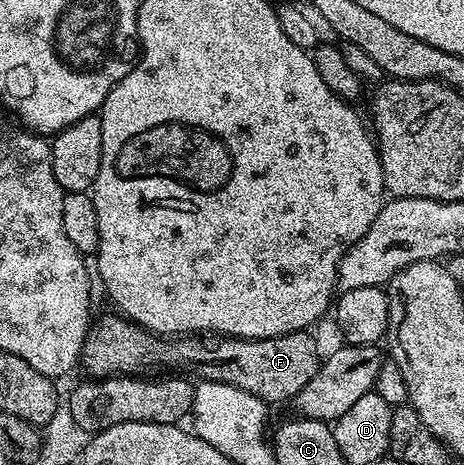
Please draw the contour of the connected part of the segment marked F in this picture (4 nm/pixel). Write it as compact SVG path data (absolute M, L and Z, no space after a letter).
M122 315L103 317L87 330L81 358L82 368L87 368L92 378L139 375L147 364L176 365L176 370L196 373L196 378L229 383L257 395L263 401L290 402L317 375L321 364L319 345L310 332L286 333L269 339L245 339L244 337L216 336L214 339L164 340L127 320Z

